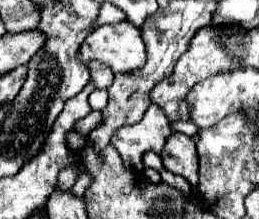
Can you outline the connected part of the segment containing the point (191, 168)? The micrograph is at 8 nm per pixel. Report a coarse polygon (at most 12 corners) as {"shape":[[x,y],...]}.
{"shape":[[174,132],[160,152],[168,172],[186,178],[199,203],[198,154],[190,136]]}

